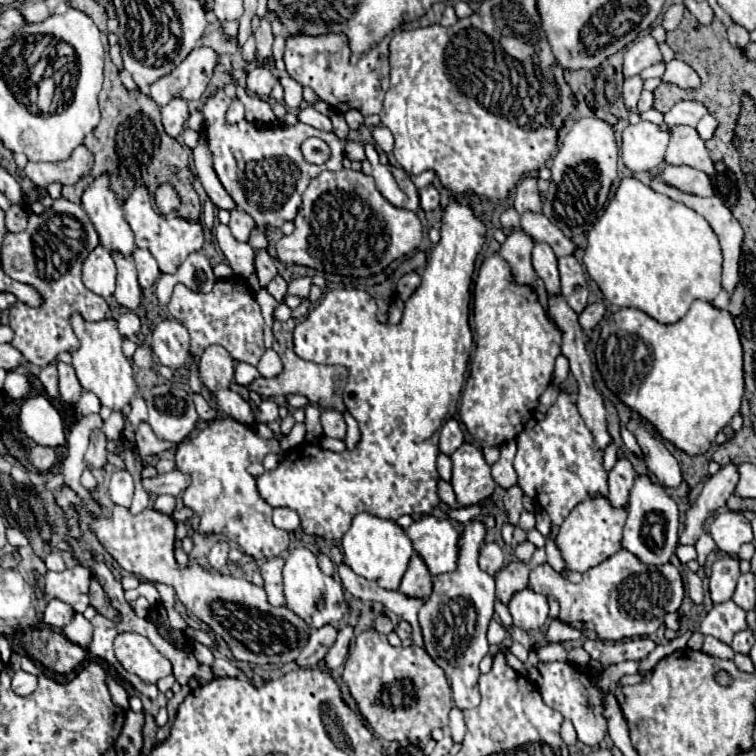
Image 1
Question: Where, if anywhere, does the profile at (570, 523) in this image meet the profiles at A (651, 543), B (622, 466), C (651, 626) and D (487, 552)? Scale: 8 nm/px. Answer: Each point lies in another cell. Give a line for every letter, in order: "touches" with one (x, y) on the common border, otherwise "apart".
A: touches (623, 528)
B: touches (613, 505)
C: touches (603, 560)
D: apart

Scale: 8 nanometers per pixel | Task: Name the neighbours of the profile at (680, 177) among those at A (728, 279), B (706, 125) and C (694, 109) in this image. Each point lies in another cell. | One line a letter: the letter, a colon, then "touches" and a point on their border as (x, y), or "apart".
A: touches (681, 190)
B: apart
C: apart

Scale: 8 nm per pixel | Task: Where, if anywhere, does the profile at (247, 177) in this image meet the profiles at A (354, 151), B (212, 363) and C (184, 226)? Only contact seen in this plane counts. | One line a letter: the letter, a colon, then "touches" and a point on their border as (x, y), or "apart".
A: touches (344, 148)
B: apart
C: apart

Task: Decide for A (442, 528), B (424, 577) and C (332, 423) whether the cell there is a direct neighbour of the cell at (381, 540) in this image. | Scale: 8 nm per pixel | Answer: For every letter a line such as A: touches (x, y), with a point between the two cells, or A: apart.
A: touches (410, 540)
B: touches (405, 571)
C: apart

